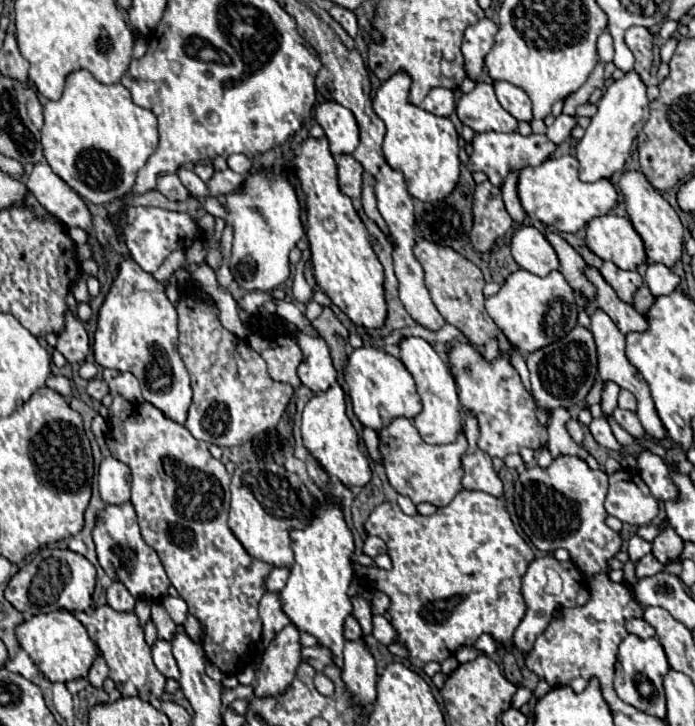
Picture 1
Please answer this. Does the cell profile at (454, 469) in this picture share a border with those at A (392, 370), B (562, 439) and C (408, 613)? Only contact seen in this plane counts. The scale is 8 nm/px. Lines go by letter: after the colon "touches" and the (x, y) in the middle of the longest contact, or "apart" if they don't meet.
A: touches (393, 420)
B: apart
C: touches (451, 500)

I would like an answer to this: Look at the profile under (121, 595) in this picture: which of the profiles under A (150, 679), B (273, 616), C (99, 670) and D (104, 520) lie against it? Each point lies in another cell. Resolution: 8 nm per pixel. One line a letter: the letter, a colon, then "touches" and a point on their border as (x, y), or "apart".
A: touches (117, 610)
B: apart
C: apart
D: touches (125, 587)

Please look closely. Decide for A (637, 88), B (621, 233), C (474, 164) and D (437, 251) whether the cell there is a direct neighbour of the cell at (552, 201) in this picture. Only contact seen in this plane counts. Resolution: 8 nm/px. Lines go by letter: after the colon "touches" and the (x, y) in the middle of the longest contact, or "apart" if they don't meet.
A: touches (580, 177)
B: touches (598, 216)
C: touches (537, 164)
D: apart

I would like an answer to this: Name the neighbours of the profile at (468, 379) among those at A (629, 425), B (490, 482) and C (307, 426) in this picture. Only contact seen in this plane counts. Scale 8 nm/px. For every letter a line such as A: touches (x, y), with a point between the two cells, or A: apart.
A: apart
B: touches (478, 433)
C: apart

